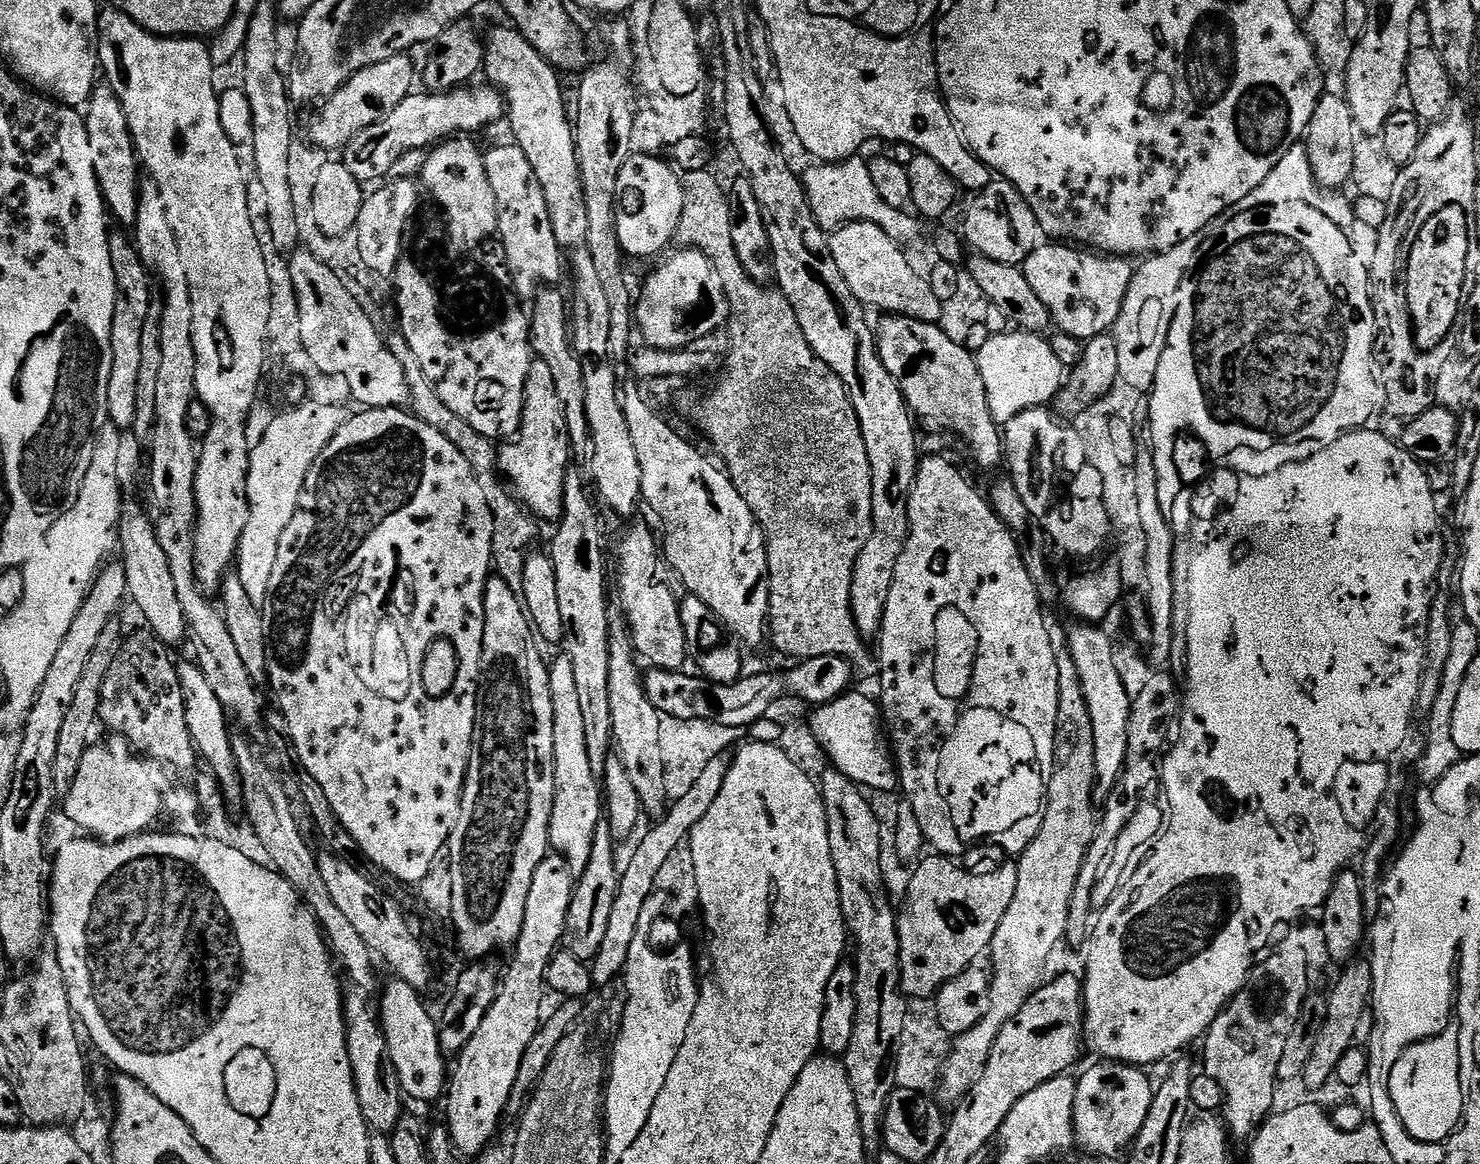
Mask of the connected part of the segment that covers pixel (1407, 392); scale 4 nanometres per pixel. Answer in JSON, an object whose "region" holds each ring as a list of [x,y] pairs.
{"region":[[[1398,334],[1388,339],[1386,342],[1387,366],[1384,370],[1382,368],[1380,372],[1387,411],[1390,410],[1396,416],[1406,416],[1405,419],[1411,420],[1420,416],[1426,409],[1433,407],[1436,402],[1437,382],[1441,378],[1441,374],[1452,362],[1452,354],[1455,355],[1455,352],[1455,345],[1448,340],[1432,349],[1418,349],[1413,339],[1408,338],[1408,340],[1405,340],[1404,337]]]}

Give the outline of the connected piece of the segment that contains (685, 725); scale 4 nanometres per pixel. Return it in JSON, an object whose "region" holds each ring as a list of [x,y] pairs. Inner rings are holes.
{"region":[[[660,715],[660,741],[664,764],[663,782],[669,799],[676,801],[689,792],[701,777],[711,758],[733,747],[739,731],[713,720],[680,720],[672,715]]]}

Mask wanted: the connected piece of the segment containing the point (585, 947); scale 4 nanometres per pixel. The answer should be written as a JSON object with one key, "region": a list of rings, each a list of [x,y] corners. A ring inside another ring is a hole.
{"region":[[[602,818],[595,830],[594,847],[590,852],[590,861],[587,862],[586,870],[581,872],[577,879],[570,910],[567,911],[563,947],[585,962],[593,961],[600,950],[617,896],[617,888],[619,888],[620,868],[619,865],[616,866],[614,843],[616,843],[616,837],[611,832],[609,822],[606,818]]]}

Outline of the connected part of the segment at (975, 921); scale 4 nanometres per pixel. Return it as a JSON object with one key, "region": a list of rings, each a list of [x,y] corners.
{"region":[[[932,854],[929,860],[921,859],[912,881],[908,884],[908,905],[902,908],[900,930],[900,987],[905,997],[913,1001],[935,997],[940,988],[958,974],[973,967],[980,955],[987,953],[1003,916],[1014,902],[1014,890],[1018,890],[1019,867],[1015,863],[1004,864],[993,872],[967,872],[959,868],[955,859],[943,854]]]}

